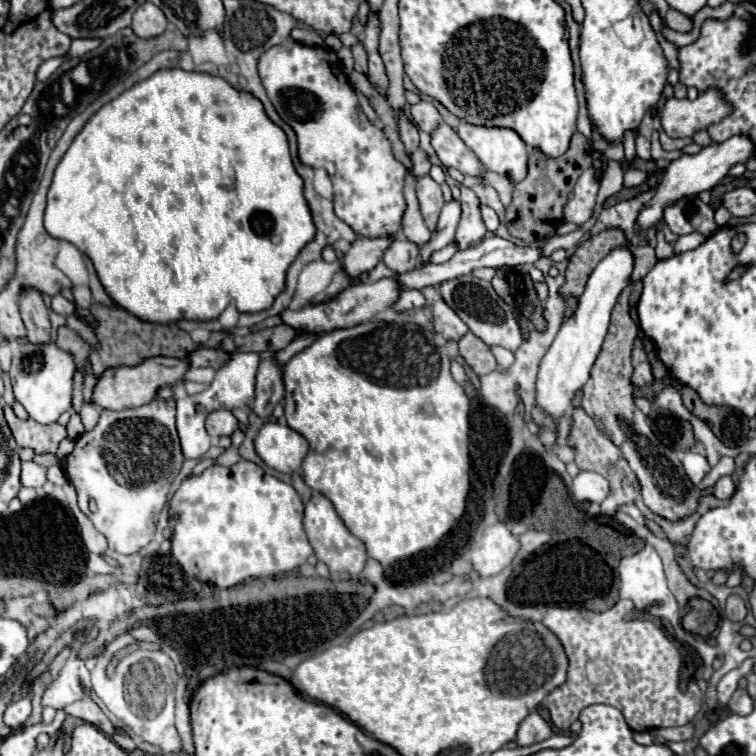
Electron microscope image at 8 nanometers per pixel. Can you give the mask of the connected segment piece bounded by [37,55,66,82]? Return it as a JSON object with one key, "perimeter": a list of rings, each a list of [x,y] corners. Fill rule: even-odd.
{"perimeter":[[[66,55],[51,58],[39,67],[37,71],[37,79],[39,81],[45,82],[51,77],[51,74],[57,70],[57,68],[66,60]]]}

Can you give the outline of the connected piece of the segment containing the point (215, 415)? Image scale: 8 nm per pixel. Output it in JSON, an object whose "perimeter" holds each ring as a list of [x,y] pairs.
{"perimeter":[[[217,410],[207,416],[207,432],[213,438],[231,436],[237,430],[237,418],[229,410]]]}

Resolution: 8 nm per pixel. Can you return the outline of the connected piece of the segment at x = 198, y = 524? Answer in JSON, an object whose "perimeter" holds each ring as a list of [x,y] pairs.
{"perimeter":[[[243,460],[231,468],[211,466],[197,476],[187,476],[169,500],[169,516],[177,516],[171,554],[189,576],[217,588],[231,588],[247,578],[293,572],[313,554],[313,548],[305,540],[303,510],[303,502],[291,484],[263,472],[253,462]]]}

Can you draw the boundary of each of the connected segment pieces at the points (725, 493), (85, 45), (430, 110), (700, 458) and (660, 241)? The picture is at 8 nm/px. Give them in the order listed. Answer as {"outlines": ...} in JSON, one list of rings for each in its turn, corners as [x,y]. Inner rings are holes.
{"outlines":[[[[723,476],[723,478],[717,480],[713,494],[715,494],[715,498],[719,498],[719,500],[727,500],[727,498],[731,498],[733,490],[735,490],[735,486],[733,486],[731,478],[729,478],[729,476]]],[[[75,38],[75,40],[71,42],[69,56],[73,56],[73,58],[77,58],[77,56],[83,56],[85,52],[89,52],[89,50],[95,50],[95,48],[97,48],[101,42],[103,42],[103,40],[99,40],[99,38]]],[[[427,100],[411,106],[411,118],[425,132],[433,132],[439,126],[439,122],[441,122],[439,110],[431,102],[427,102]]],[[[685,452],[683,468],[689,480],[693,480],[693,484],[699,484],[705,478],[705,474],[711,470],[707,458],[703,454],[693,454],[693,452]]],[[[657,230],[657,246],[655,247],[655,254],[658,260],[670,258],[674,255],[674,249],[668,242],[666,242],[662,231]]]]}

